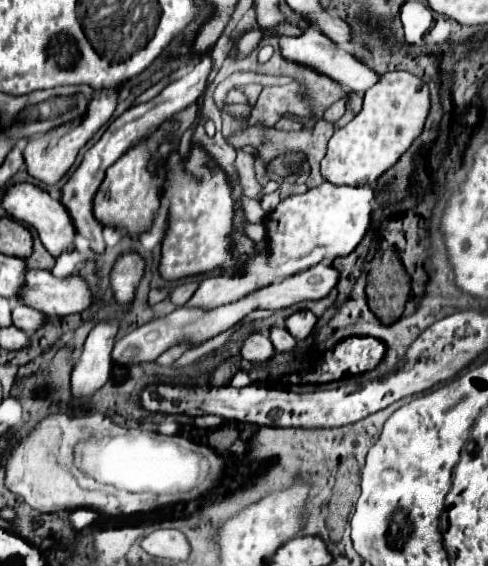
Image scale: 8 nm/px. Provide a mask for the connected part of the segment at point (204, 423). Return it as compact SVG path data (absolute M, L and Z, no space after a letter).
M207 415L207 417L195 417L195 419L193 419L193 425L201 427L201 429L215 429L215 427L219 427L221 423L223 423L223 419L217 417L217 415Z

